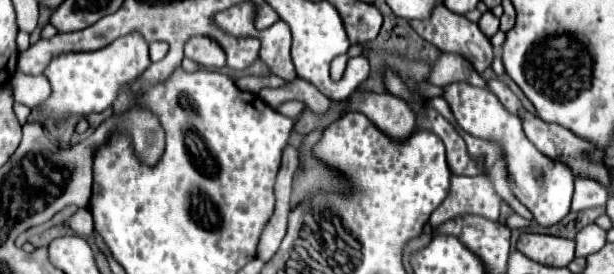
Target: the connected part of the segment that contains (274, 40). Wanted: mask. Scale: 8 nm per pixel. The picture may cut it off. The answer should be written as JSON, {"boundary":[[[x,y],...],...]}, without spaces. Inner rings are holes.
{"boundary":[[[277,20],[271,28],[265,32],[259,32],[261,36],[261,48],[259,58],[276,76],[286,81],[294,80],[297,75],[291,60],[291,30],[283,20]]]}

